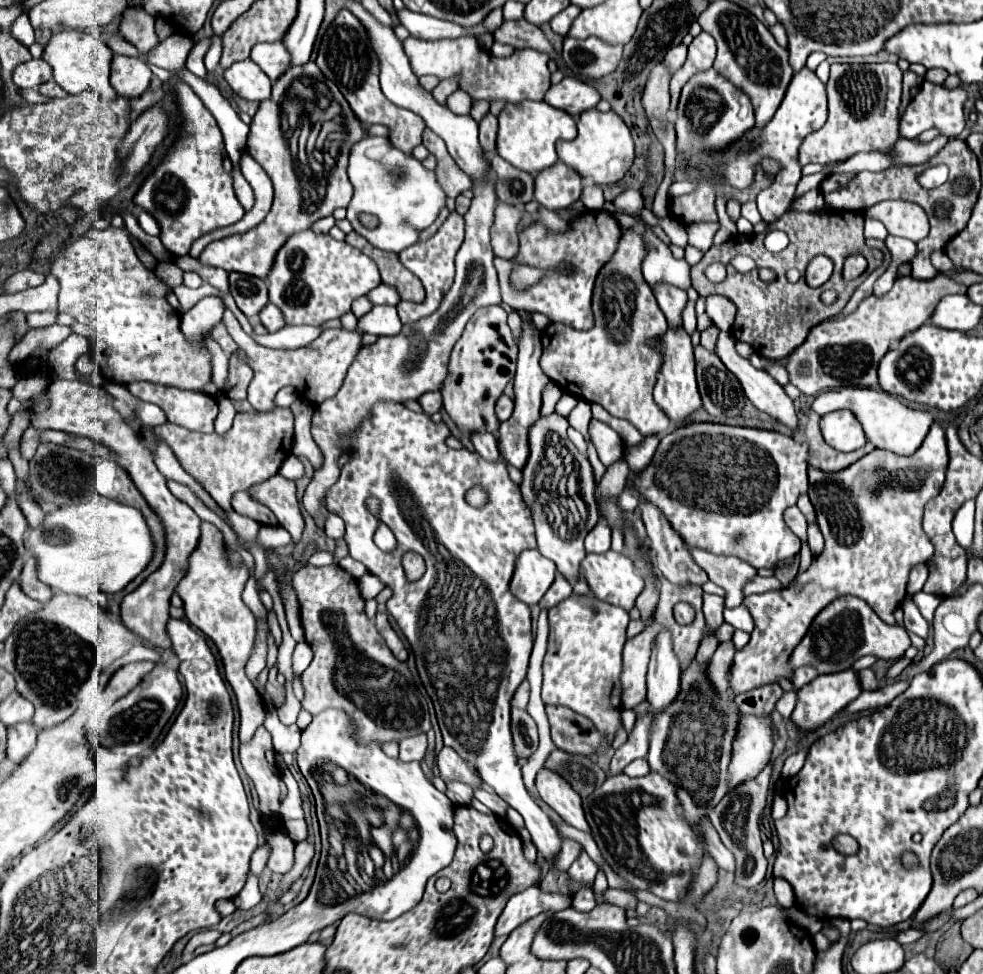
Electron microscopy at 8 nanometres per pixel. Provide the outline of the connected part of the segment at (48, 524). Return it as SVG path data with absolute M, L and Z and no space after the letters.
M99 494L89 502L47 512L41 528L27 532L25 544L37 560L39 580L55 594L89 596L97 590L115 594L123 590L153 556L153 540L143 514Z

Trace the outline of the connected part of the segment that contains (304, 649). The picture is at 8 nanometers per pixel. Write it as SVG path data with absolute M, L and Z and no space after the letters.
M301 642L295 646L295 652L293 652L293 672L299 676L303 674L303 670L311 664L313 660L313 652L309 648L307 642Z

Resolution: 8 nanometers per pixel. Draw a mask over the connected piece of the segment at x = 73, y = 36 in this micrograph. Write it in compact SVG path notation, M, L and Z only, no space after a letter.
M61 30L51 36L51 40L45 46L43 60L53 68L53 80L69 94L79 94L83 90L93 90L105 100L115 98L115 90L109 84L109 66L111 66L113 52L111 48L97 40L89 32L81 30Z

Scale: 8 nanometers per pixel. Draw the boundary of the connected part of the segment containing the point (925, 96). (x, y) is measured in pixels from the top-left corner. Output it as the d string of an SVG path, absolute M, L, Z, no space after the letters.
M925 82L921 86L921 92L909 102L909 106L903 112L901 122L899 122L899 134L903 138L915 140L921 132L937 128L943 136L957 138L963 132L963 128L965 128L965 116L963 116L963 102L965 100L967 100L967 94L965 94L965 90L961 86L953 88L953 90L947 90L943 86Z

